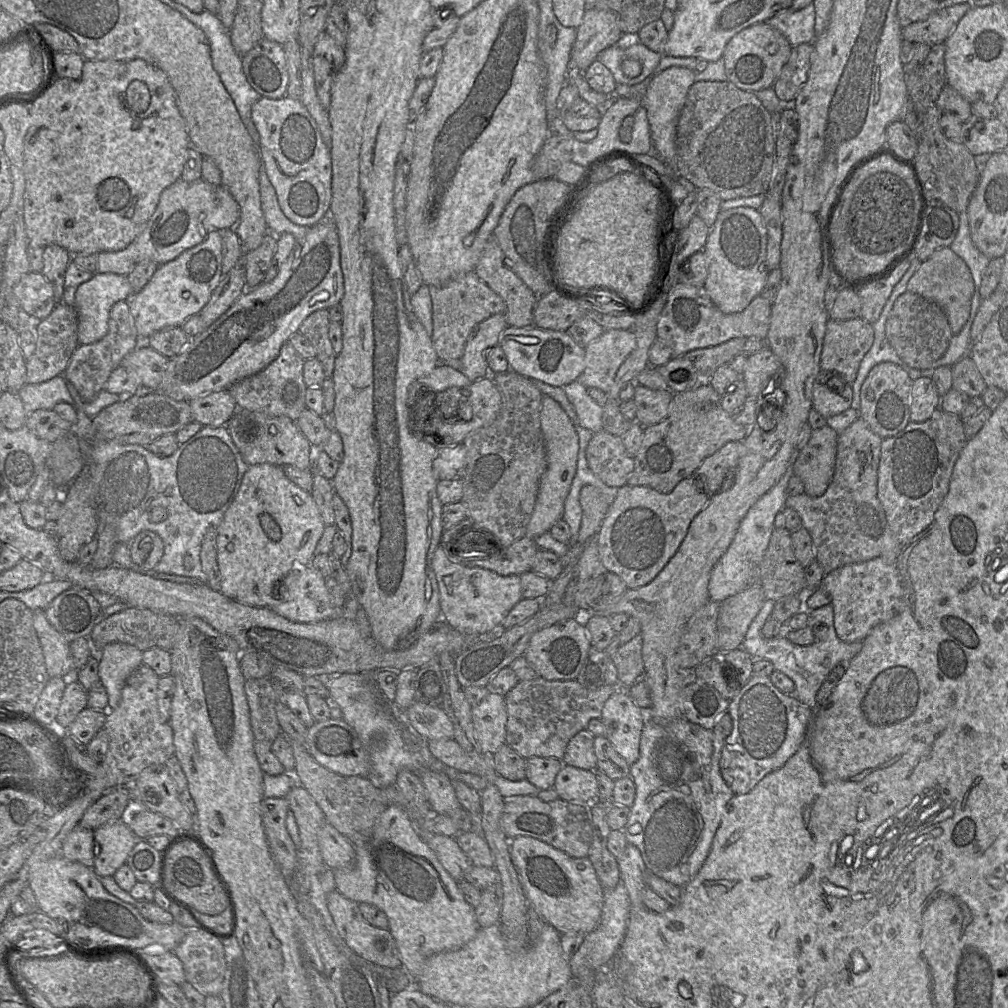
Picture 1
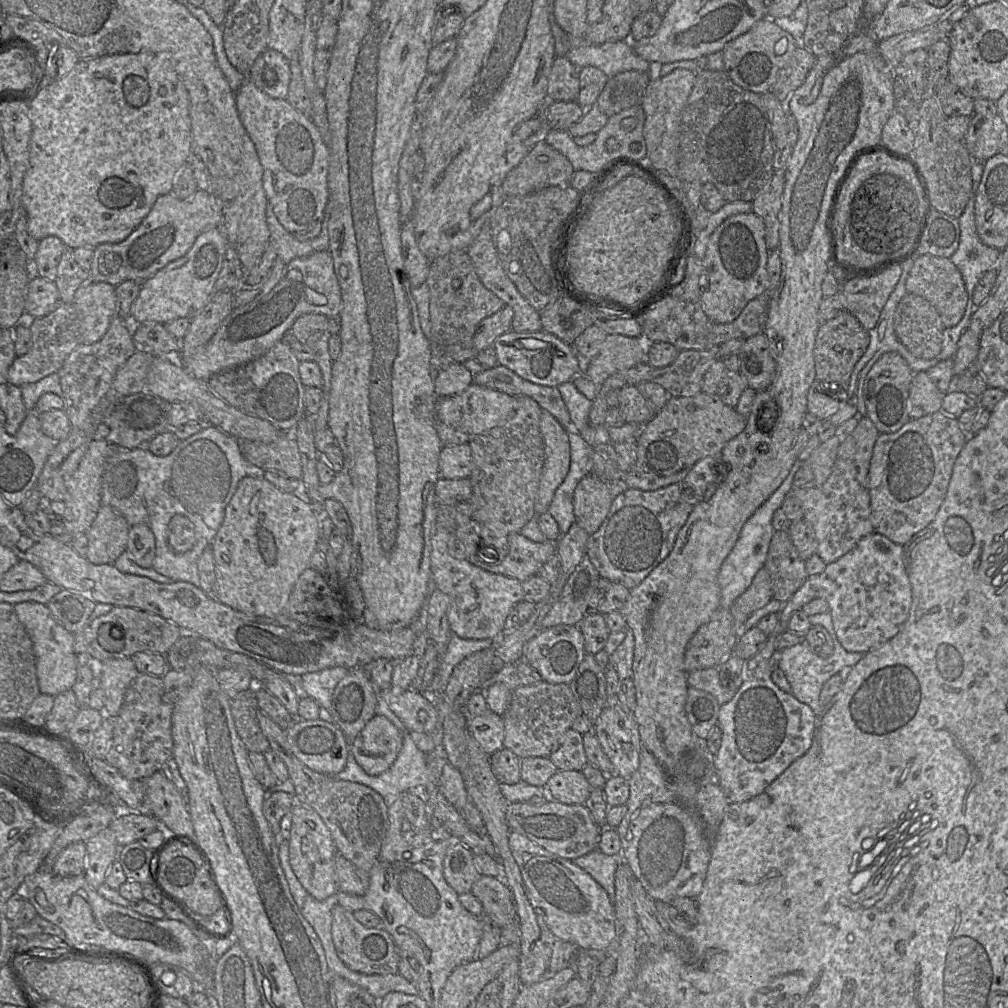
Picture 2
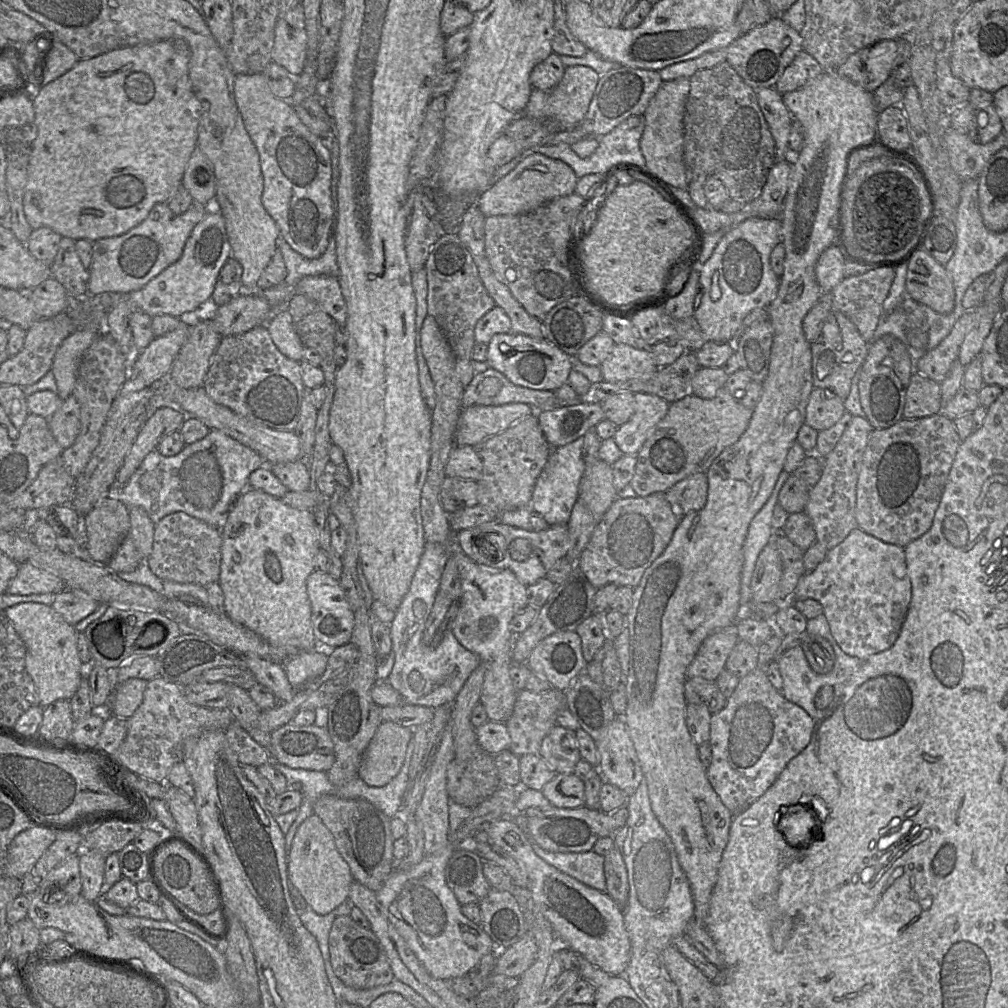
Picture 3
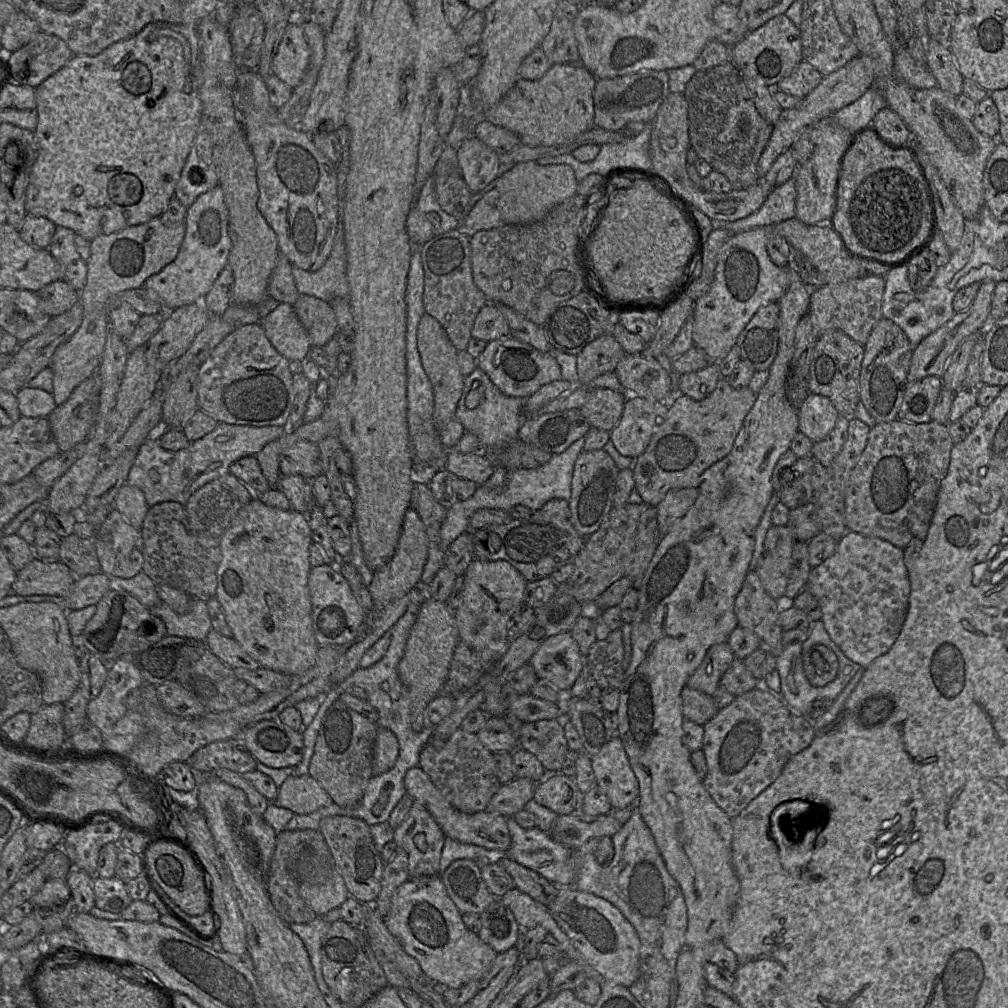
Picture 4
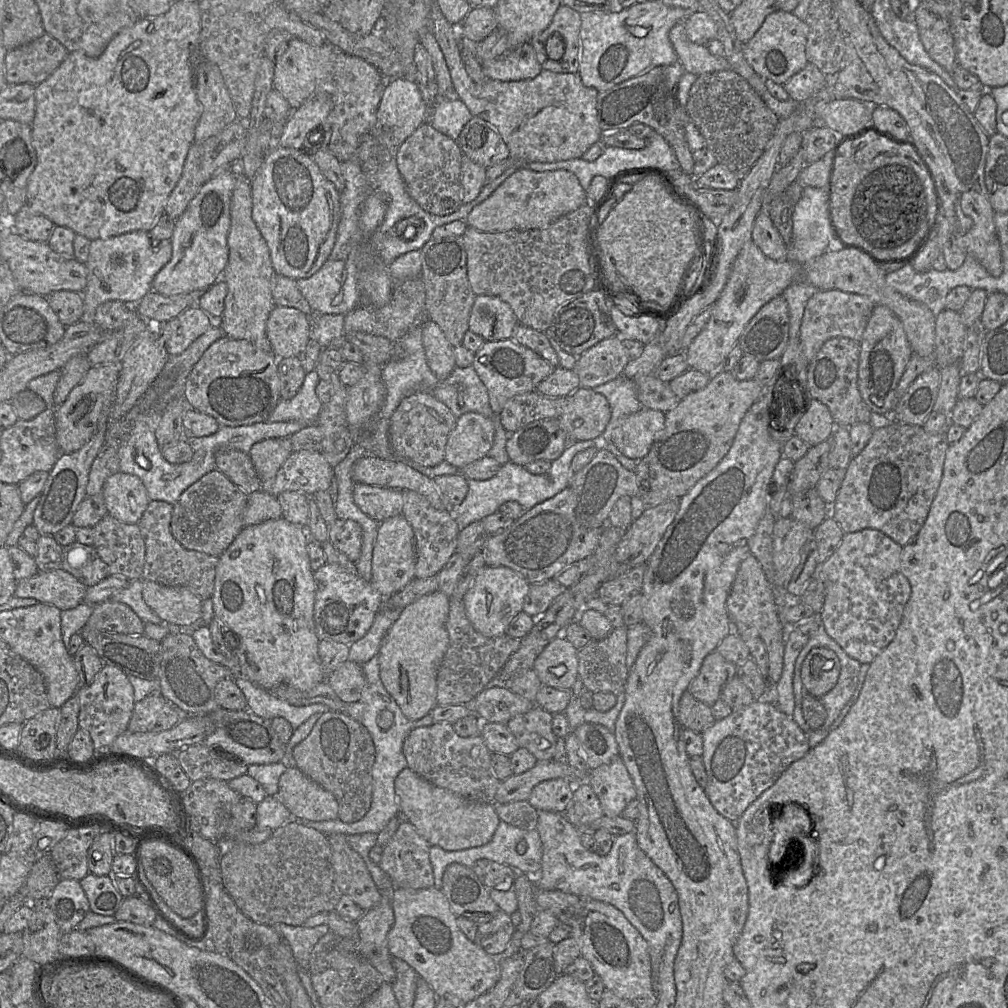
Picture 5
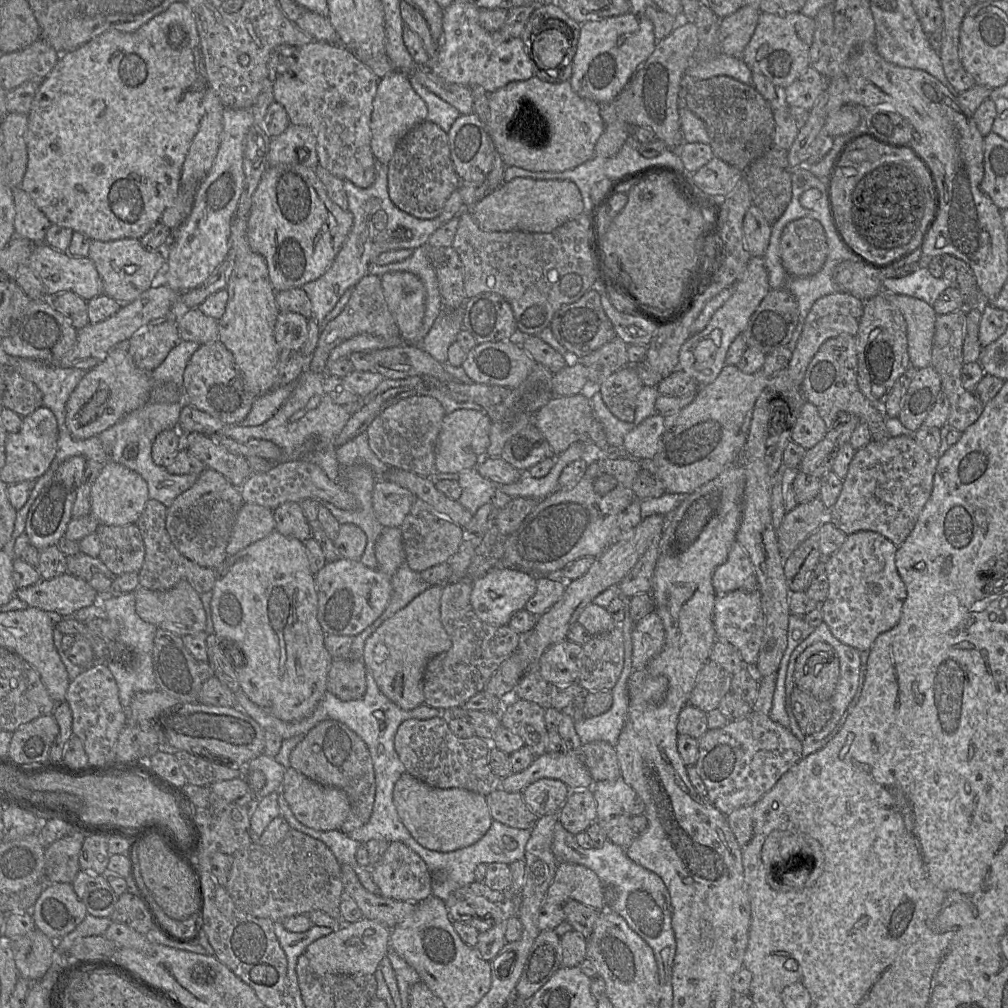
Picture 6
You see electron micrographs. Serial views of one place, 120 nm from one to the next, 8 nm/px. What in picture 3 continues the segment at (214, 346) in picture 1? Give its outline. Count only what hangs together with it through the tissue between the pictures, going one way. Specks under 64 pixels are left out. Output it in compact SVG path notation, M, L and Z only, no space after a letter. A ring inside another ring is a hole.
M305 276L296 284L295 293L302 294L315 302L337 324L346 324L347 306L336 277Z

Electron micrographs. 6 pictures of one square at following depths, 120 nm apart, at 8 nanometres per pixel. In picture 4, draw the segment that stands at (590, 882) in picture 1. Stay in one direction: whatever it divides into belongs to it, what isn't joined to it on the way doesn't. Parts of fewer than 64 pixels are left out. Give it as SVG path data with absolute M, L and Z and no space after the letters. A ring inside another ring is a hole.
M416 766L406 772L404 786L406 793L428 810L446 837L461 843L481 846L491 851L506 851L510 847L511 837L507 817L486 810L473 814L460 812L443 797L421 767ZM558 886L559 891L547 907L561 929L582 953L587 963L605 979L631 987L640 976L640 939L633 925L608 900L573 886Z

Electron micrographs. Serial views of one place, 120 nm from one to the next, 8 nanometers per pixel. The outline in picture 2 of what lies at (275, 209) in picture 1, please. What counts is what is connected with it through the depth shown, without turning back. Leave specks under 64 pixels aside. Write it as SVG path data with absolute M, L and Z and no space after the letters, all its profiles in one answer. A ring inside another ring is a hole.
M268 202L266 221L270 232L270 243L273 245L277 257L286 265L295 258L329 250L328 220L323 219L319 235L308 241L299 241L285 230Z

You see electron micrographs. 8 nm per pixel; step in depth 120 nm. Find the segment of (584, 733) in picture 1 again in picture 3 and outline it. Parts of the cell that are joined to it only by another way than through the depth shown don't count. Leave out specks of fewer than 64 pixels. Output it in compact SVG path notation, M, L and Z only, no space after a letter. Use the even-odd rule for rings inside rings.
M555 725L542 740L538 755L556 773L573 773L582 759L574 730Z

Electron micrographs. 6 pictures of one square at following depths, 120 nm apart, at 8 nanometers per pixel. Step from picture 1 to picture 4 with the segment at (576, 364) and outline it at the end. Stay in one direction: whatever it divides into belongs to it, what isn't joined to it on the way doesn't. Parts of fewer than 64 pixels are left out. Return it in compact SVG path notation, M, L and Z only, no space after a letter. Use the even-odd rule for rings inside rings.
M512 336L487 342L476 363L500 391L509 396L527 398L544 384L562 378L560 365L550 352L541 352Z

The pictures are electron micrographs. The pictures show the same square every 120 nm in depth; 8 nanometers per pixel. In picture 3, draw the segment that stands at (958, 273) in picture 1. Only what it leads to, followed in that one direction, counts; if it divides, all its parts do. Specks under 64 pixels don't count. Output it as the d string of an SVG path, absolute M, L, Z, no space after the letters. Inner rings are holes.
M920 250L909 262L906 289L920 304L939 314L949 314L955 307L955 289L945 266Z

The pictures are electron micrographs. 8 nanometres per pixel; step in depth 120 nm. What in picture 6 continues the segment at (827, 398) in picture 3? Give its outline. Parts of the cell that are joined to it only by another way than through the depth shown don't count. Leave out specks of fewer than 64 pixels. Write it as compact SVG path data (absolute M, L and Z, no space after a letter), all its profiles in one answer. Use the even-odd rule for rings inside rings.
M806 401L796 419L791 432L791 440L810 449L820 442L826 435L828 429L817 407Z

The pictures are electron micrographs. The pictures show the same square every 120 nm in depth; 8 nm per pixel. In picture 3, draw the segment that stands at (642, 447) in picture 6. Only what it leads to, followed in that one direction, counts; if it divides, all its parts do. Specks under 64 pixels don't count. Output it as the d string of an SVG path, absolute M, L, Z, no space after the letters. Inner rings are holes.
M634 393L635 410L631 418L617 427L613 436L624 454L637 455L652 429L666 415L670 403L650 393Z

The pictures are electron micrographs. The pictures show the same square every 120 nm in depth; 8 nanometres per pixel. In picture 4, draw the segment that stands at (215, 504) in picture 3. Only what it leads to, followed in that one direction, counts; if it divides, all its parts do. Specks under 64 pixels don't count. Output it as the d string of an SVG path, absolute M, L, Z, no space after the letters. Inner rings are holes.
M217 423L213 431L177 452L163 449L157 439L157 433L149 436L138 447L138 453L130 468L127 484L136 486L144 493L147 505L152 507L161 502L178 502L185 506L190 496L203 485L229 473L230 465L246 456L255 456L267 443L278 439L288 428L282 426L249 426Z

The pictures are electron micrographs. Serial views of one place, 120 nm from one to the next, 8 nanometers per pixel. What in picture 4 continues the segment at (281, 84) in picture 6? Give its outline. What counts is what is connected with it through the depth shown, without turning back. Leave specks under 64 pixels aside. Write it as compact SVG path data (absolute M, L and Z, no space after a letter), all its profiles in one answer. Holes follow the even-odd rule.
M300 19L292 20L285 29L272 61L272 73L289 85L297 87L310 63L311 49Z

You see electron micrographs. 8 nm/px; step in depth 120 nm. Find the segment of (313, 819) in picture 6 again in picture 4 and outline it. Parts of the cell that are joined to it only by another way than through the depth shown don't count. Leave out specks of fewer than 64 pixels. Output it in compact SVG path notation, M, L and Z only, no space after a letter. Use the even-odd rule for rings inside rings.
M291 775L282 783L274 803L294 814L306 815L330 805L333 800L310 775Z

